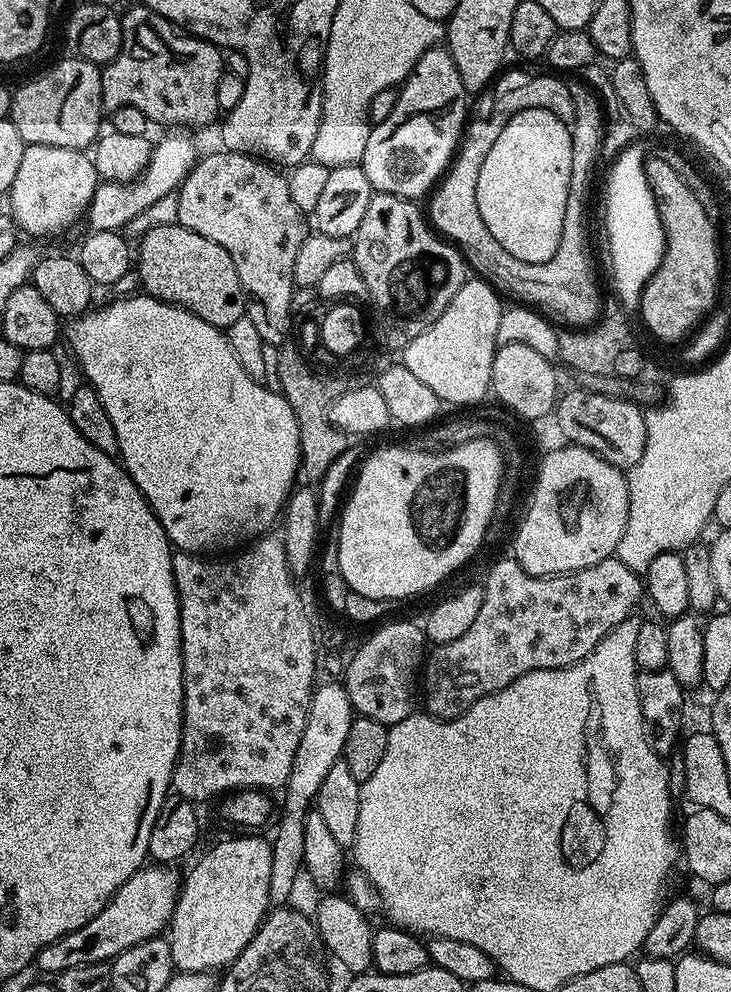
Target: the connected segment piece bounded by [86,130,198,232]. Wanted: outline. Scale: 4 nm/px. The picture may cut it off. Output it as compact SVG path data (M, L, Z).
M176 130L171 133L173 136L164 136L159 141L155 141L150 162L146 170L138 178L130 182L110 182L105 180L97 183L94 194L88 203L86 221L88 228L94 232L120 232L130 222L130 218L142 214L142 210L147 210L151 204L158 202L158 198L164 198L175 193L180 187L180 183L188 177L188 171L196 165L198 151L196 144L191 140L191 135L183 131Z

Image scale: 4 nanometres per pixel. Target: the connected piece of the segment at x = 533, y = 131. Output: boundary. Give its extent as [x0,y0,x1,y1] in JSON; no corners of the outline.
[477,106,572,263]

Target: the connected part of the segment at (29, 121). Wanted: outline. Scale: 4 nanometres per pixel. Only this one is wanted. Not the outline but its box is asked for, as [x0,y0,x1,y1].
[10,59,101,150]

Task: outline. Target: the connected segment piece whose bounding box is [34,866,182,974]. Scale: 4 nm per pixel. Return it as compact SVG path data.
M141 867L126 883L112 893L107 904L88 920L66 936L41 948L34 957L35 967L44 972L59 974L65 968L75 968L78 964L99 964L111 962L123 954L127 948L141 944L161 935L169 927L172 914L182 887L181 877L167 872L167 867Z

